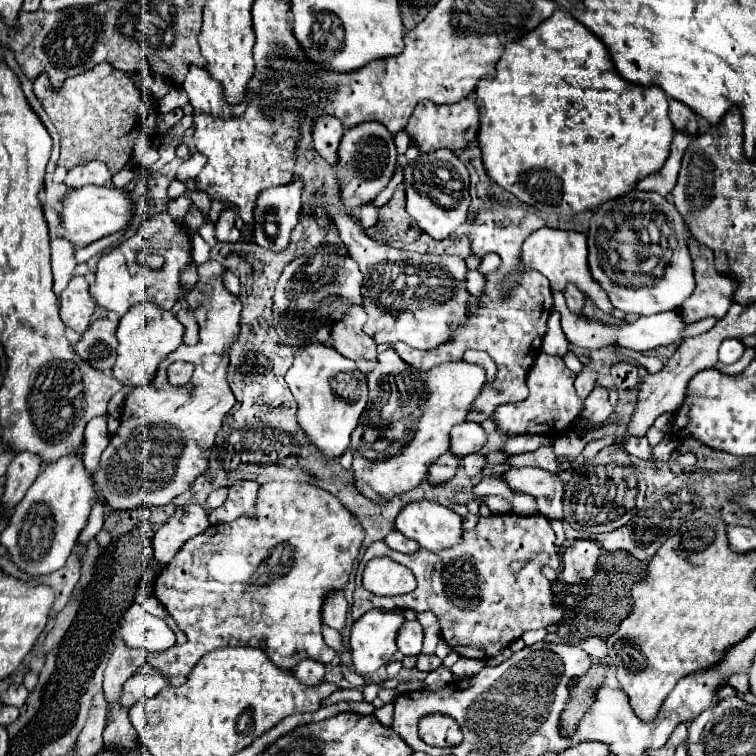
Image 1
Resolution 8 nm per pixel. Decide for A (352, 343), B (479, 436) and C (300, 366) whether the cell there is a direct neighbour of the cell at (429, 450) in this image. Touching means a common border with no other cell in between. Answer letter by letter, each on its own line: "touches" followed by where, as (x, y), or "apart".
A: touches (376, 363)
B: touches (451, 430)
C: touches (350, 436)

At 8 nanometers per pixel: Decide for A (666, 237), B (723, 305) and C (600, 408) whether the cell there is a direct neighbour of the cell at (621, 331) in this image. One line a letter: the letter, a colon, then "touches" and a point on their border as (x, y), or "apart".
A: touches (659, 312)
B: touches (683, 316)
C: apart

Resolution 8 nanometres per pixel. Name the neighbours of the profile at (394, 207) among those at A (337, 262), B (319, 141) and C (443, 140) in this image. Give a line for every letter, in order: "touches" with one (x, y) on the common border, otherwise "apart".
A: apart
B: apart
C: apart

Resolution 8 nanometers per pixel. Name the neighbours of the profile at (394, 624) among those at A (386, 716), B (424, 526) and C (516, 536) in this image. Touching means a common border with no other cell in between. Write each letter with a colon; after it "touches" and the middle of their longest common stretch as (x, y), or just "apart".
A: apart
B: apart
C: touches (380, 608)

